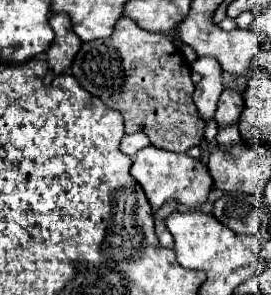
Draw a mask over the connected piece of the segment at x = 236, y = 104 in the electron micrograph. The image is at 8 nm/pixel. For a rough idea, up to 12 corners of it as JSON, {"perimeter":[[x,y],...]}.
{"perimeter":[[225,88],[219,96],[215,120],[227,126],[239,120],[243,96]]}

